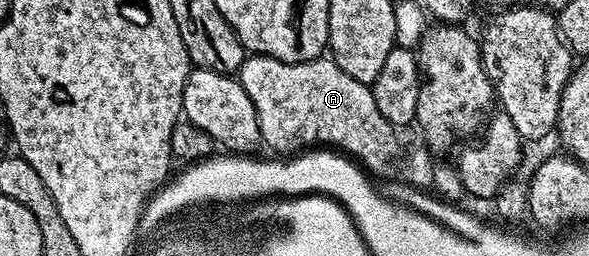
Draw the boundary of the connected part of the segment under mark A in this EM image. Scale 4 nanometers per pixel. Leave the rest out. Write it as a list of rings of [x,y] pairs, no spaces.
[[[248,55],[237,73],[239,85],[249,94],[257,110],[259,139],[275,154],[299,154],[319,146],[330,146],[358,162],[368,173],[383,172],[394,165],[395,129],[377,110],[368,85],[349,78],[330,58],[304,64],[281,62],[272,56]]]

